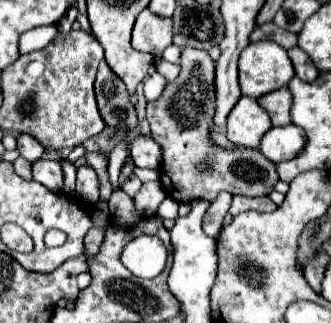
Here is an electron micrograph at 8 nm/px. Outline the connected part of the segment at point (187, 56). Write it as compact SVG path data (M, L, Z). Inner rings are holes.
M184 48L180 66L182 66L180 76L176 78L176 82L168 84L168 90L164 90L160 102L152 102L146 108L152 138L162 148L160 182L164 192L176 202L192 202L198 198L206 198L212 202L222 190L252 198L268 196L278 182L274 164L268 158L264 158L262 152L252 148L238 146L234 150L222 150L214 146L208 136L214 114L214 98L212 98L214 60L204 50ZM200 160L208 162L212 170L206 174L198 172L196 164Z

